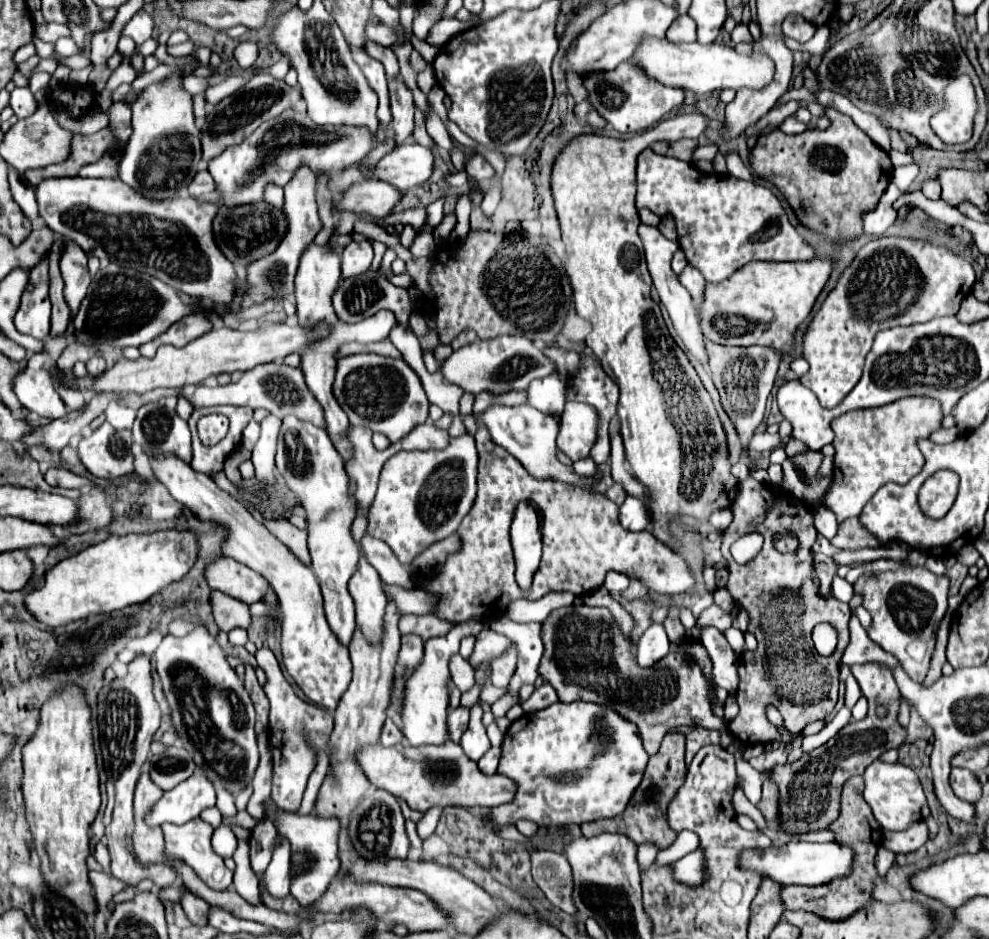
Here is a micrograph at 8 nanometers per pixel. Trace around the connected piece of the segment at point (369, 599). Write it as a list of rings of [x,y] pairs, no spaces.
[[[360,555],[358,569],[348,581],[348,591],[356,603],[356,623],[370,635],[378,639],[382,635],[382,615],[386,607],[386,593],[382,589],[382,579],[378,571]]]

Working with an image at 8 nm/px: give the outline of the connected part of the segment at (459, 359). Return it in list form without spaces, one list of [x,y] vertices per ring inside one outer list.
[[[494,337],[494,339],[478,339],[474,343],[468,343],[456,351],[452,351],[450,357],[444,359],[440,365],[440,371],[448,383],[458,385],[464,393],[480,395],[482,391],[490,395],[504,395],[510,391],[524,391],[532,379],[546,377],[556,371],[554,363],[538,351],[530,339],[526,337]]]

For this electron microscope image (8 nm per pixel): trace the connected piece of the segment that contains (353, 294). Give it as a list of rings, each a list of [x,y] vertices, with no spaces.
[[[368,269],[366,273],[358,275],[358,277],[348,277],[348,279],[342,279],[340,287],[334,291],[332,295],[332,307],[338,315],[340,321],[346,321],[346,323],[358,323],[374,313],[378,313],[380,309],[390,309],[396,313],[396,319],[398,323],[408,325],[408,317],[412,313],[412,307],[410,307],[410,301],[408,301],[408,293],[406,289],[398,289],[390,283],[390,279],[380,271],[380,269]]]

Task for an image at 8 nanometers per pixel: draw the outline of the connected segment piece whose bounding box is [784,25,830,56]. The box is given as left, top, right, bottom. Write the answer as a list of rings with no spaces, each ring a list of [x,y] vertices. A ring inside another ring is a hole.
[[[823,25],[817,28],[814,37],[812,37],[809,42],[804,44],[796,43],[796,41],[792,41],[792,39],[788,39],[788,37],[784,37],[784,41],[788,43],[788,47],[792,47],[792,51],[809,52],[811,56],[823,56],[829,35],[829,27]]]

